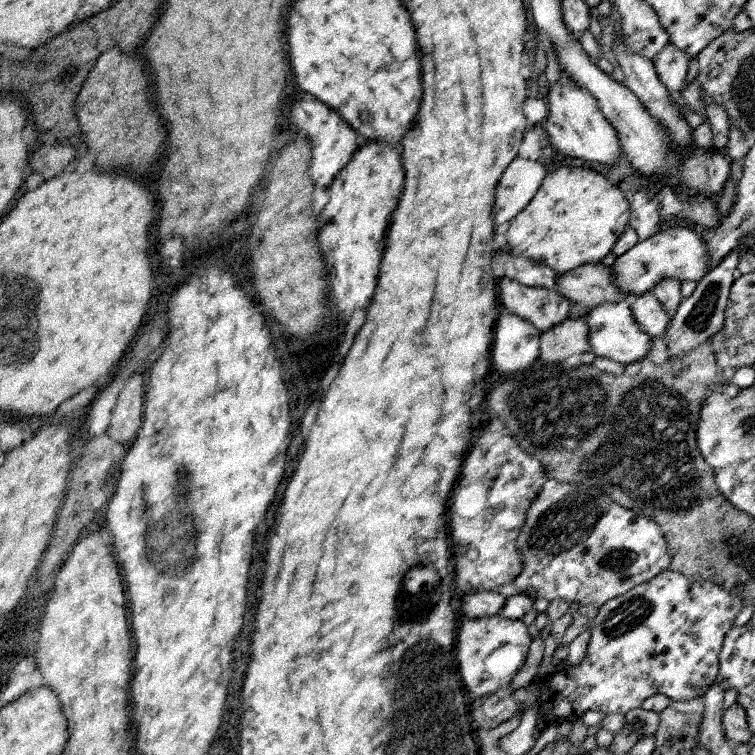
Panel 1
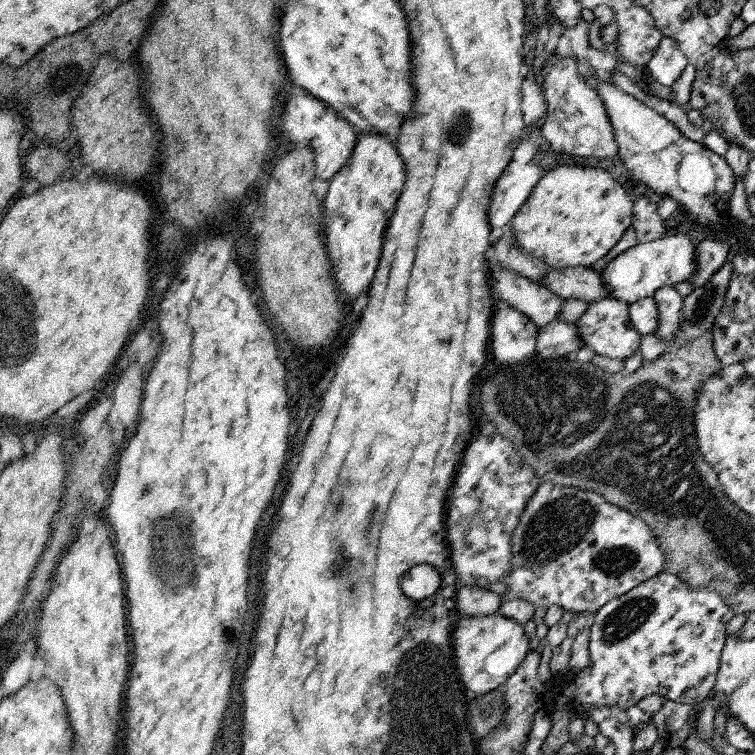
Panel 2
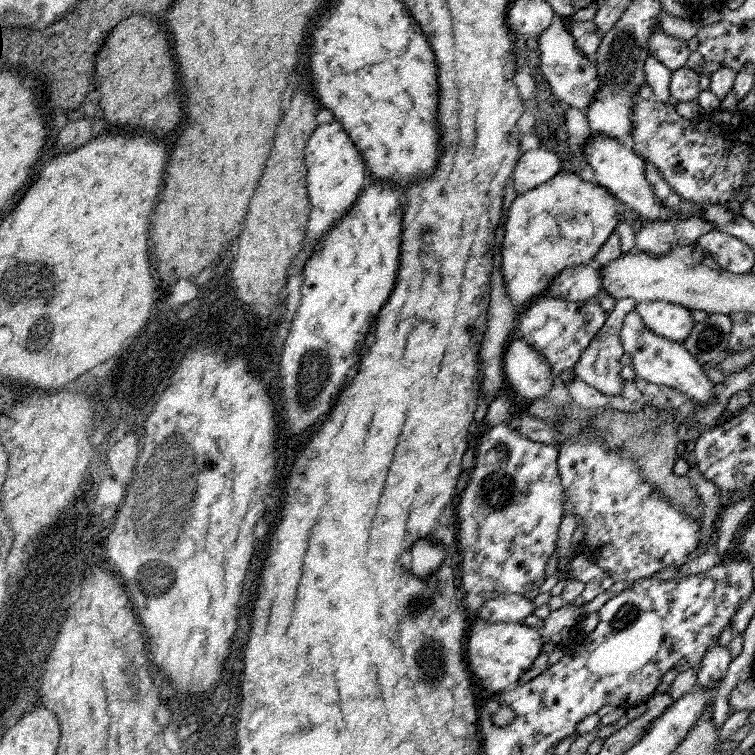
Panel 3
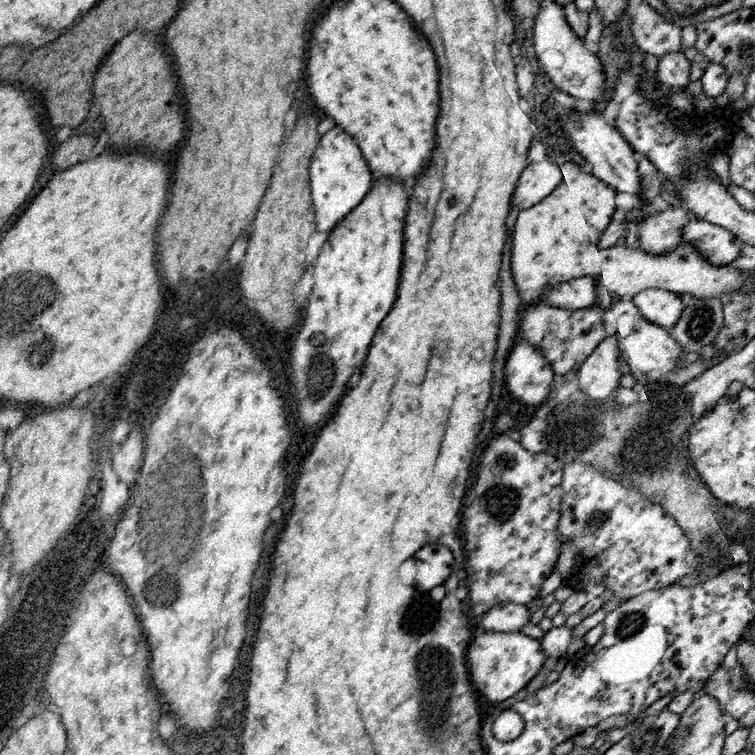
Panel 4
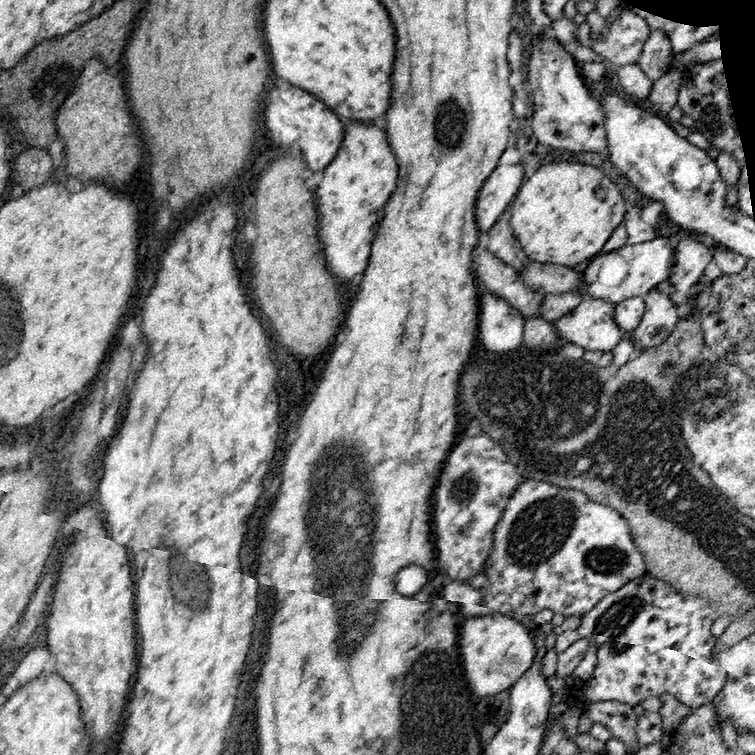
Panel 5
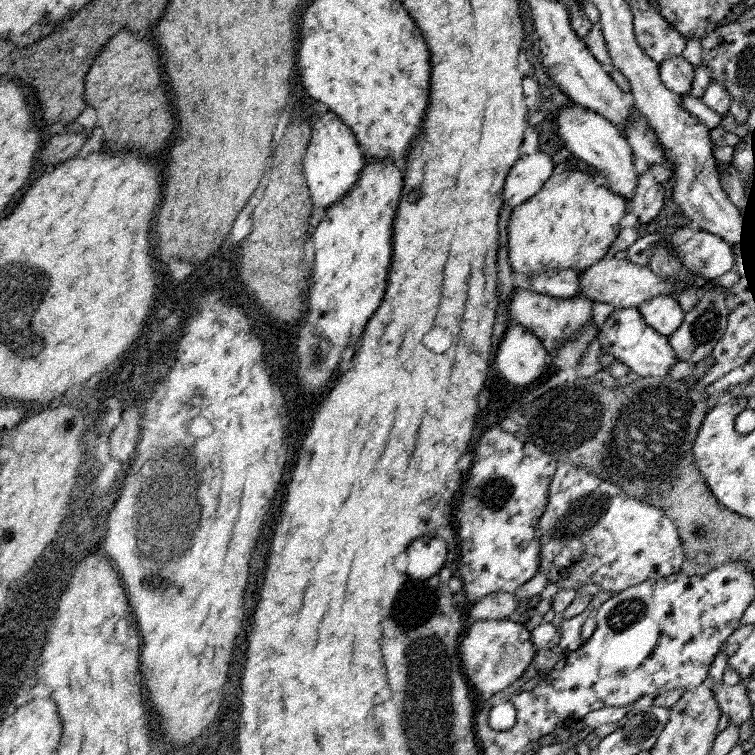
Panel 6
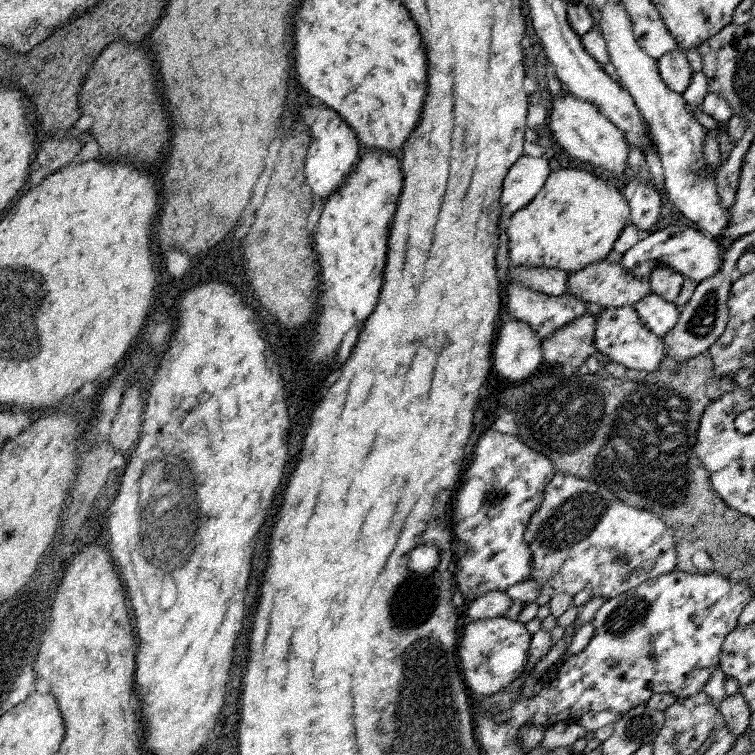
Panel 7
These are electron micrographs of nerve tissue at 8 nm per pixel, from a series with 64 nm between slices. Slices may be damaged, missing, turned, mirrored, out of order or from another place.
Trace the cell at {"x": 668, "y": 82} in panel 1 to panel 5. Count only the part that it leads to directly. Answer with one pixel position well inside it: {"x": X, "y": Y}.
{"x": 657, "y": 60}

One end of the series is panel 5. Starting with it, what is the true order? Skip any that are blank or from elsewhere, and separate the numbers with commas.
5, 2, 1, 7, 6, 4, 3

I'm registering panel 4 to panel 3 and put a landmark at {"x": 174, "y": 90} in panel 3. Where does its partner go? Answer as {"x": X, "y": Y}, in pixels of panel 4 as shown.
{"x": 179, "y": 100}

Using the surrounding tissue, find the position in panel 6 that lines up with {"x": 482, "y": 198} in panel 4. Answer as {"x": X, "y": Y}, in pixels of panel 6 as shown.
{"x": 477, "y": 188}

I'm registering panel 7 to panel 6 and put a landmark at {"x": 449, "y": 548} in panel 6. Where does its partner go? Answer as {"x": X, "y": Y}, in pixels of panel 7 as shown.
{"x": 449, "y": 548}

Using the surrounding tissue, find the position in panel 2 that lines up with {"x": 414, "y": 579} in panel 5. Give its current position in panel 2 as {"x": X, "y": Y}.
{"x": 423, "y": 581}

